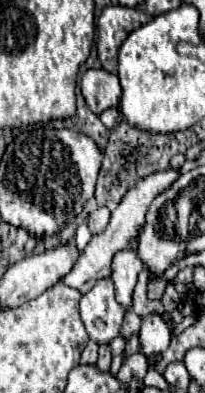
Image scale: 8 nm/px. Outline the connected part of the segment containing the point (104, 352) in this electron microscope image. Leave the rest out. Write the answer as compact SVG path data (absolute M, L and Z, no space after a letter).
M103 344L99 346L99 360L97 360L97 368L101 368L103 372L107 372L111 366L111 346Z

